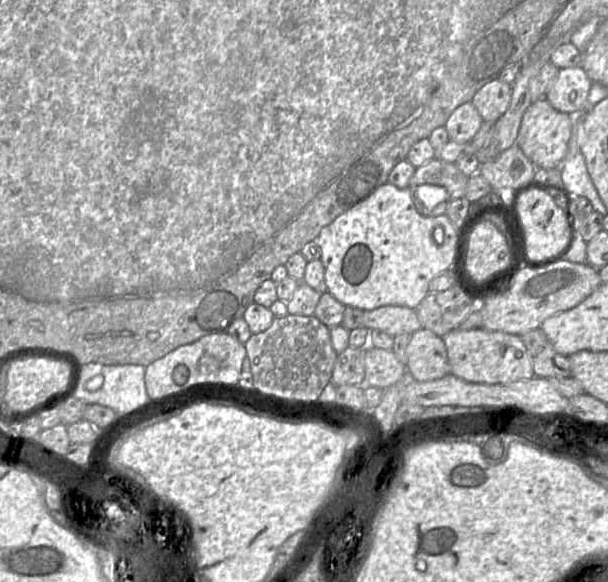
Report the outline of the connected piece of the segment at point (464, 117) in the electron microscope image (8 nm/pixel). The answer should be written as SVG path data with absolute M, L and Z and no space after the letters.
M471 102L457 107L445 124L450 140L470 142L480 129L483 119Z

